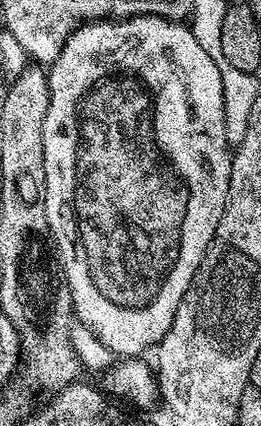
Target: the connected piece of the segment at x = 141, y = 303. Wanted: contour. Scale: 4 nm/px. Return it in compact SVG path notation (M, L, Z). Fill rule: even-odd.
M131 16L128 20L109 18L81 24L79 28L75 28L69 34L68 40L58 54L58 58L47 69L47 74L48 85L50 86L50 104L46 106L46 120L42 122L42 150L44 151L44 165L46 166L44 209L46 210L48 225L52 231L52 237L56 239L56 250L64 269L64 276L68 279L68 285L70 286L72 310L75 319L84 323L97 336L98 342L102 342L102 345L106 346L109 351L120 358L136 358L144 354L147 348L148 351L155 349L161 338L166 334L166 330L170 330L170 322L174 322L174 314L178 314L178 302L182 302L182 298L186 294L186 290L190 286L190 282L194 278L194 274L198 270L198 266L202 262L210 242L214 238L214 230L218 230L218 222L222 218L222 210L228 201L233 149L229 145L228 135L226 134L226 110L222 102L222 74L218 70L214 58L210 58L210 54L206 54L206 50L202 50L202 42L198 42L198 38L194 38L191 27L187 23L178 20L167 20L161 16Z

